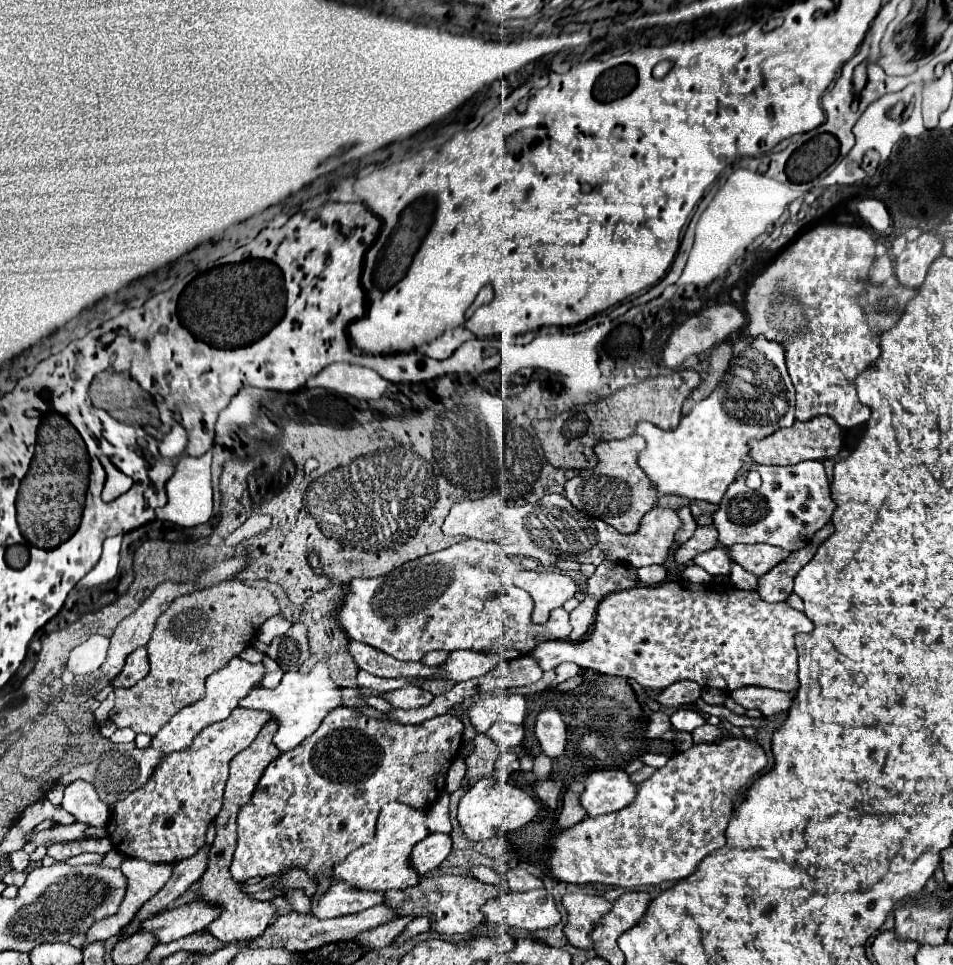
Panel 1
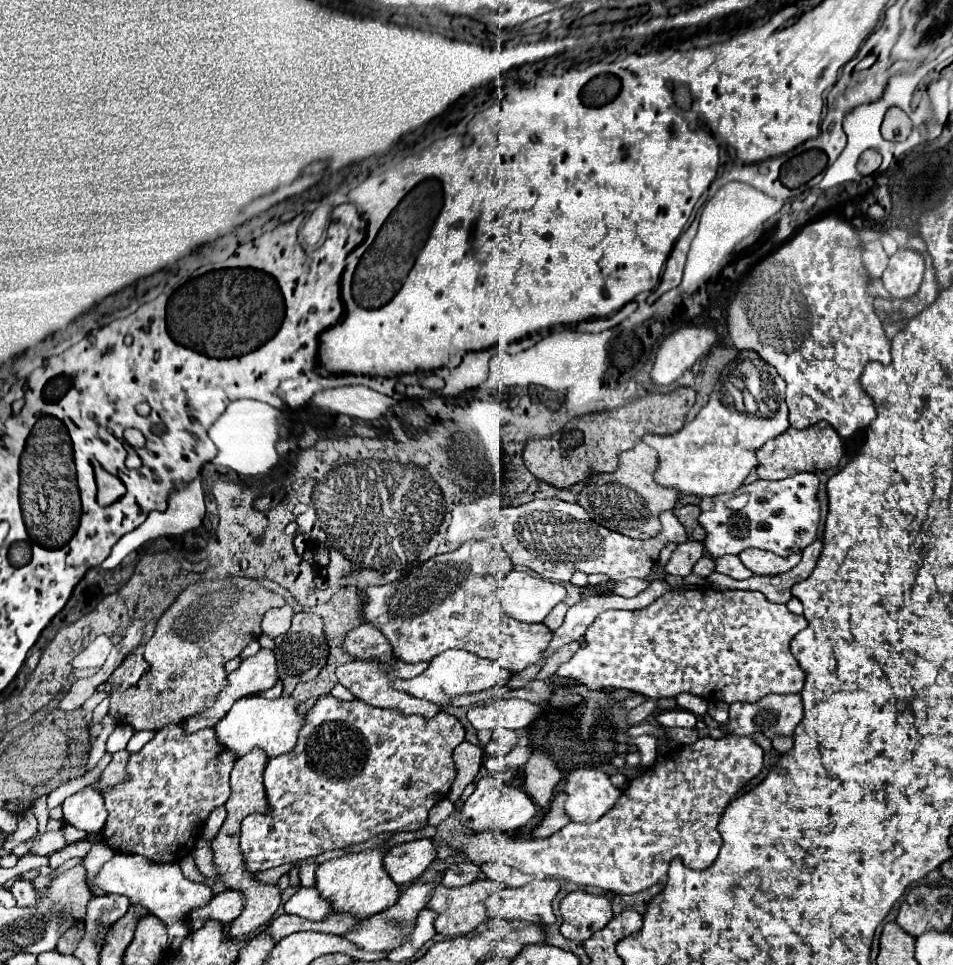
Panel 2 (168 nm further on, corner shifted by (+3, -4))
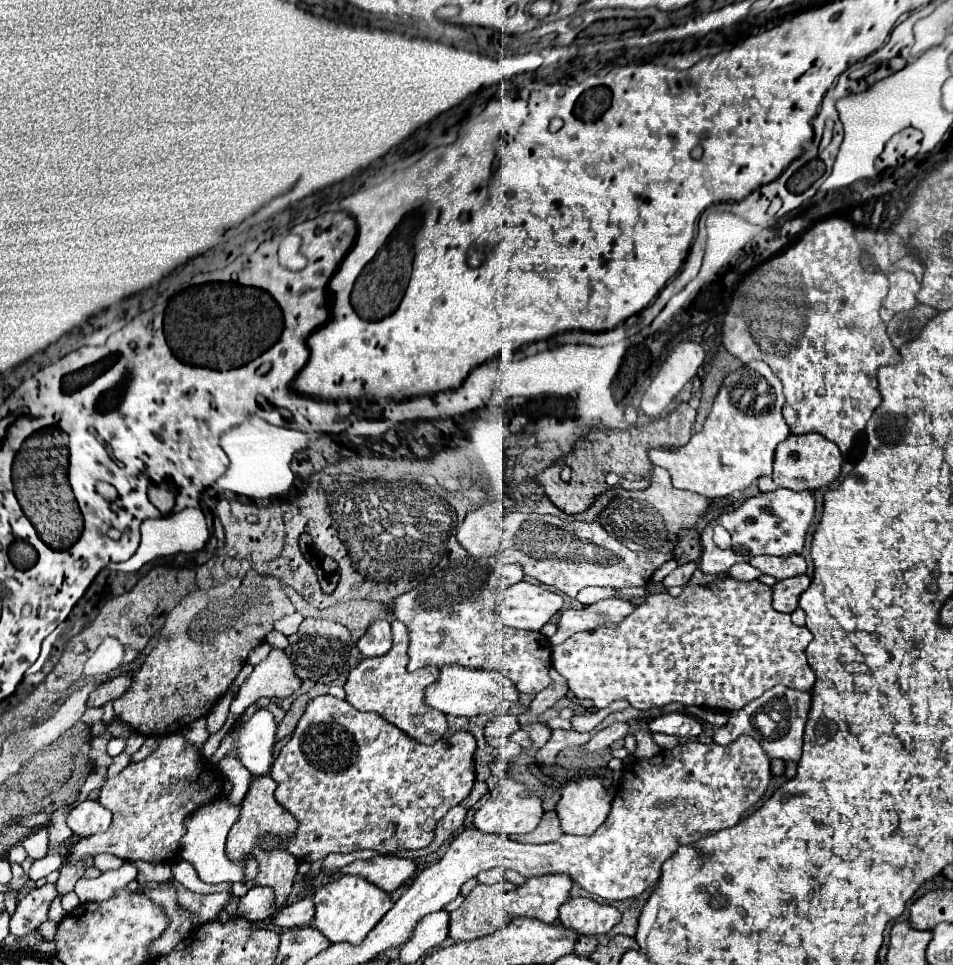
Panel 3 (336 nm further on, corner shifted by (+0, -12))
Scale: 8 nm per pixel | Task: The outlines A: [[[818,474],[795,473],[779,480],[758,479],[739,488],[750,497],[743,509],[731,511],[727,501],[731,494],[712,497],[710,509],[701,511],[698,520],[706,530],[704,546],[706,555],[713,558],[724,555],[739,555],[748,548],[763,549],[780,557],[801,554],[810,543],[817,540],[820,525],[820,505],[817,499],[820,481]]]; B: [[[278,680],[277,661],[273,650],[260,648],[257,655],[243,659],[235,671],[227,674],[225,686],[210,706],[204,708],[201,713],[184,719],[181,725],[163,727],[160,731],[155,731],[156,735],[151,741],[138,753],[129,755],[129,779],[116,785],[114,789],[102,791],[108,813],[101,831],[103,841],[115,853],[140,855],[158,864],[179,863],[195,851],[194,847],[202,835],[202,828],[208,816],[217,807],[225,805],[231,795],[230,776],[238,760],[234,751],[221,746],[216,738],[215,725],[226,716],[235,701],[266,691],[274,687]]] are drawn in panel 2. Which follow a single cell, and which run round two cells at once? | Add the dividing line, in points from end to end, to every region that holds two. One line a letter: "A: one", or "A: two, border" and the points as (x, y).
A: one
B: two, border (181, 725), (188, 732), (204, 727), (214, 728)

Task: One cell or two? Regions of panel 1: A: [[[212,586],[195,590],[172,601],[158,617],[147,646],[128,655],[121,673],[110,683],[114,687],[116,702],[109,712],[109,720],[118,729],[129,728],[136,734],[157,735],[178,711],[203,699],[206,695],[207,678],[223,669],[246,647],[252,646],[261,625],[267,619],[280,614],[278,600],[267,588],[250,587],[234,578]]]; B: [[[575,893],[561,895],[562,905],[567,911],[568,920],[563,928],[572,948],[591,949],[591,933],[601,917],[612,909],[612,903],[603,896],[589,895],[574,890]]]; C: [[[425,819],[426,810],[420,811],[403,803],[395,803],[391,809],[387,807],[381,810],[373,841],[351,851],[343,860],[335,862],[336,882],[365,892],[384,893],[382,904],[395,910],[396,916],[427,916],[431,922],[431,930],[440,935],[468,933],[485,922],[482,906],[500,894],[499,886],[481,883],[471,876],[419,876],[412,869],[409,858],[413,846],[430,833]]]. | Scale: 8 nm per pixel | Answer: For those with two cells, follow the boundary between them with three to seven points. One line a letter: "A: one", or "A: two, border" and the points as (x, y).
A: two, border (146, 647), (149, 664), (149, 670), (146, 674), (132, 686), (114, 688)
B: one
C: two, border (421, 877), (414, 885), (404, 890), (390, 889), (384, 893)

